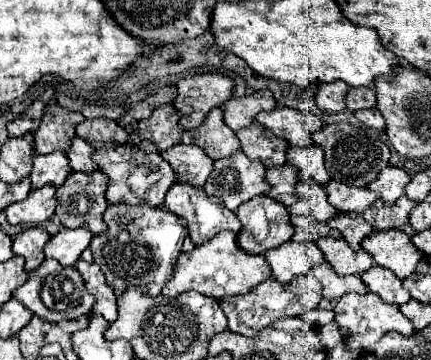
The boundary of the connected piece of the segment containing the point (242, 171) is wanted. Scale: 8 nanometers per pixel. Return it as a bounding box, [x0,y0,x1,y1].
[203,151,269,211]

